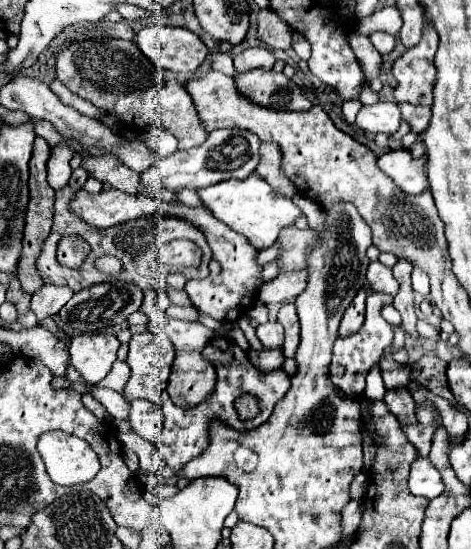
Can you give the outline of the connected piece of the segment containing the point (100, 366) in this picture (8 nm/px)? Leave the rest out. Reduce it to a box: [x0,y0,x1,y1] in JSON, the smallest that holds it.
[70,335,120,383]

